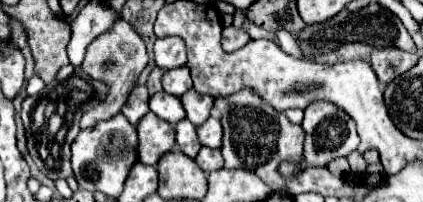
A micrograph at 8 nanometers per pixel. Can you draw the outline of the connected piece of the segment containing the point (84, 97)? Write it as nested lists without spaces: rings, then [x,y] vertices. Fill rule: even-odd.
[[[64,66],[58,72],[58,78],[48,84],[38,96],[28,96],[22,102],[22,124],[26,128],[26,142],[28,152],[42,174],[46,174],[50,180],[56,178],[68,178],[72,174],[70,170],[70,144],[74,142],[76,134],[80,132],[80,116],[82,112],[88,112],[100,100],[106,100],[108,86],[100,80],[92,80],[88,74],[84,74],[80,68]]]

